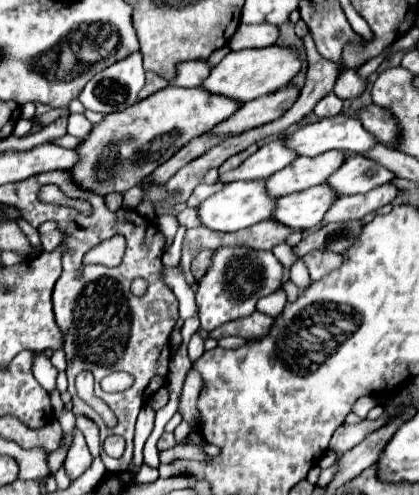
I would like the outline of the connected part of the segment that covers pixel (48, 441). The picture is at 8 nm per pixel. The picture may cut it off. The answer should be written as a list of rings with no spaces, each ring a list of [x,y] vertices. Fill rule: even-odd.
[[[56,420],[40,430],[30,430],[24,424],[18,424],[18,444],[22,448],[42,448],[54,452],[60,444],[60,438],[62,438],[62,428]]]

